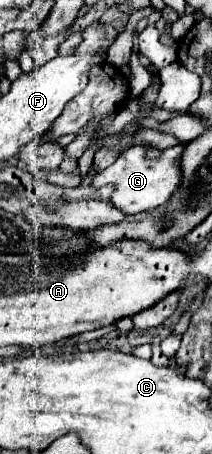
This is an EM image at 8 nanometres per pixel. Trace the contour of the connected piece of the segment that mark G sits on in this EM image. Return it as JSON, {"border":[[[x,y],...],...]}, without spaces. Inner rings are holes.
{"border":[[[176,145],[176,147],[160,151],[160,155],[156,159],[150,159],[148,149],[130,147],[116,159],[114,165],[110,165],[102,173],[98,173],[92,181],[92,185],[102,187],[106,183],[114,183],[116,189],[114,189],[110,201],[124,213],[152,211],[156,207],[166,205],[172,199],[172,195],[178,191],[178,187],[182,183],[182,153],[184,153],[184,145]]]}

